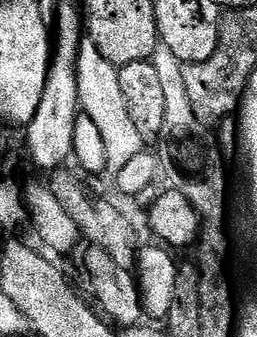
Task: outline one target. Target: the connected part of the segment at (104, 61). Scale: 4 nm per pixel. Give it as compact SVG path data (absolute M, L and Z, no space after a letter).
M88 48L81 53L78 63L78 90L83 113L88 114L105 140L107 169L115 172L130 160L130 156L141 153L146 143L138 136L138 128L134 128L134 120L130 120L130 112L126 112L126 96L122 96L120 71L109 58L104 58L100 51Z

